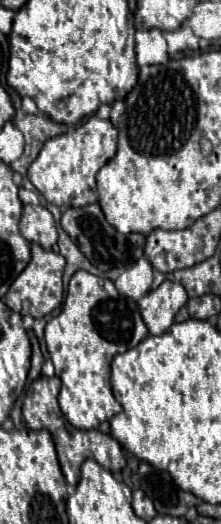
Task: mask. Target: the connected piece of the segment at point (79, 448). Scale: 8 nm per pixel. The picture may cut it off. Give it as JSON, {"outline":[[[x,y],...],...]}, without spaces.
{"outline":[[[39,377],[37,381],[33,381],[25,393],[23,399],[23,419],[27,423],[29,429],[37,431],[37,429],[47,429],[53,435],[55,447],[57,447],[57,455],[59,455],[59,463],[61,463],[61,471],[67,479],[67,483],[71,487],[77,485],[79,475],[81,475],[81,463],[85,459],[95,459],[103,469],[109,469],[111,473],[119,473],[125,467],[125,457],[121,455],[121,447],[117,445],[117,441],[111,435],[105,435],[101,431],[81,431],[75,429],[61,413],[59,403],[57,403],[57,395],[61,389],[61,379],[59,377]]]}

